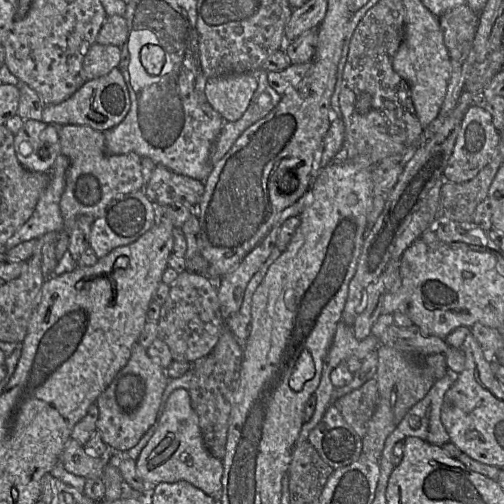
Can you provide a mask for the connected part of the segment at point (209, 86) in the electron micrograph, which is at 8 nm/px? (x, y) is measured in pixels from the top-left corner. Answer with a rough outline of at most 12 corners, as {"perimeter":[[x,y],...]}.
{"perimeter":[[255,73],[207,80],[205,94],[226,122],[239,120],[257,90]]}

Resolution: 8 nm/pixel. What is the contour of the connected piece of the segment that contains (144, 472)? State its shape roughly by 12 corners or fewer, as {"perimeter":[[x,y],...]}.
{"perimeter":[[174,390],[135,462],[148,487],[222,493],[189,392]]}

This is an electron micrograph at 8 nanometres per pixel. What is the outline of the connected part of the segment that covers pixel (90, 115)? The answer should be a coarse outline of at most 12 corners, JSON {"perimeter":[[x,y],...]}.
{"perimeter":[[119,68],[45,105],[46,124],[105,132],[131,106]]}

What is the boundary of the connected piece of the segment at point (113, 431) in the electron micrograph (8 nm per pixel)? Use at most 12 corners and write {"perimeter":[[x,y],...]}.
{"perimeter":[[136,342],[96,400],[112,452],[155,423],[166,370]]}

